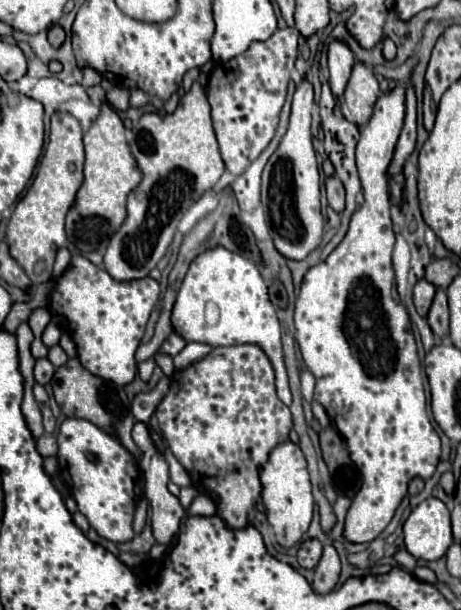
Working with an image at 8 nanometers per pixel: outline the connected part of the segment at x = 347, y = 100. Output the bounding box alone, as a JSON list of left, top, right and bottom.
[340,61,380,125]

